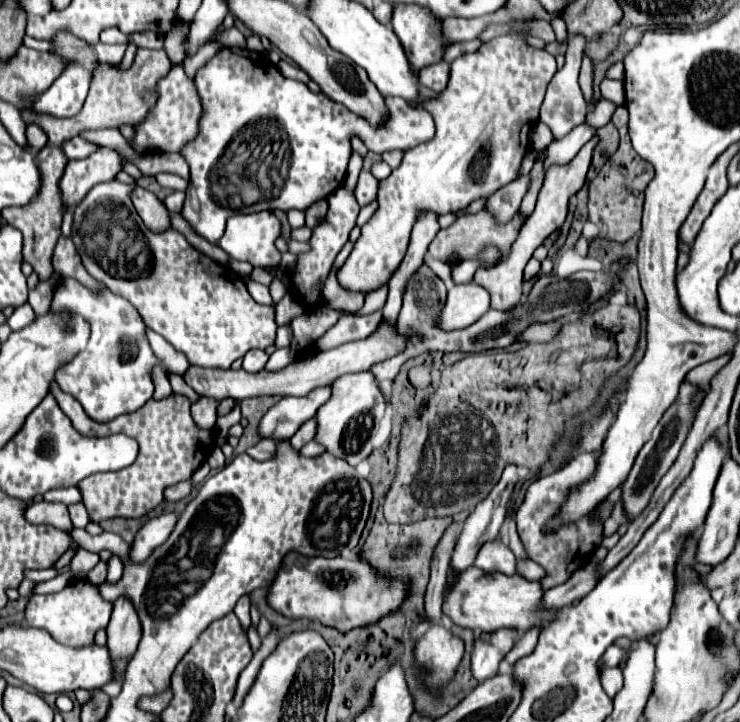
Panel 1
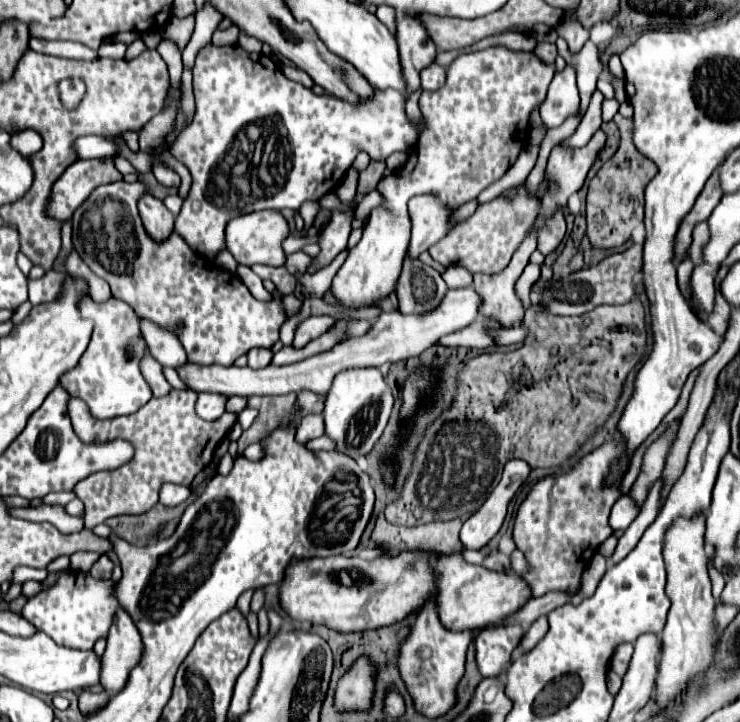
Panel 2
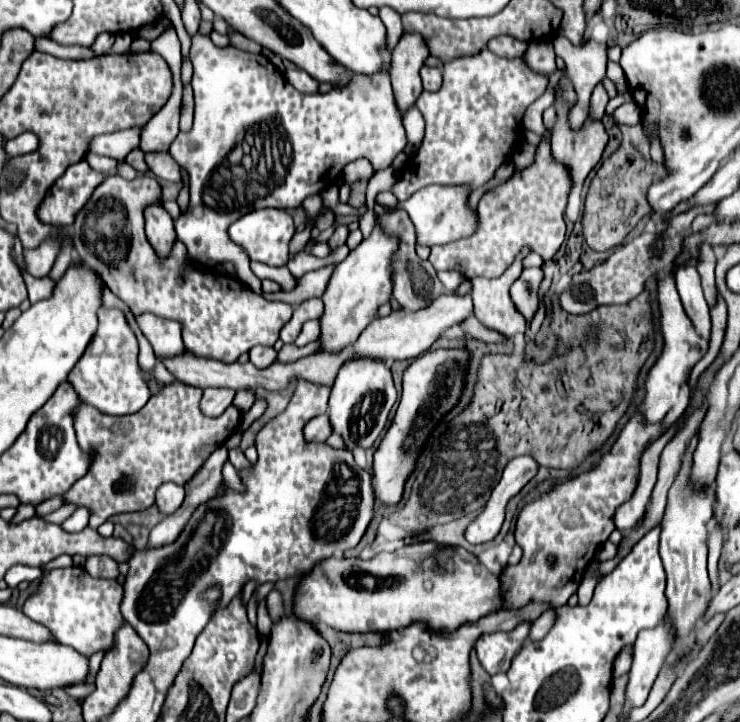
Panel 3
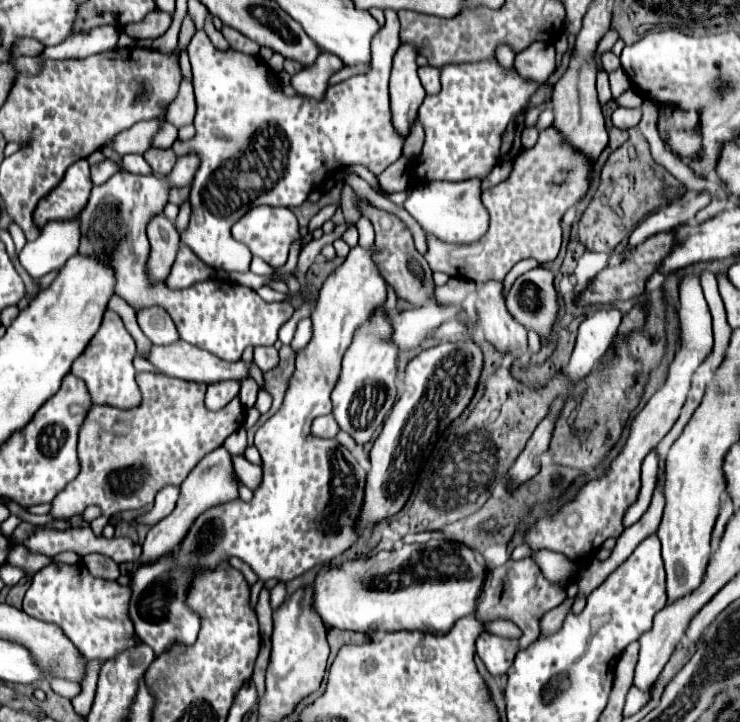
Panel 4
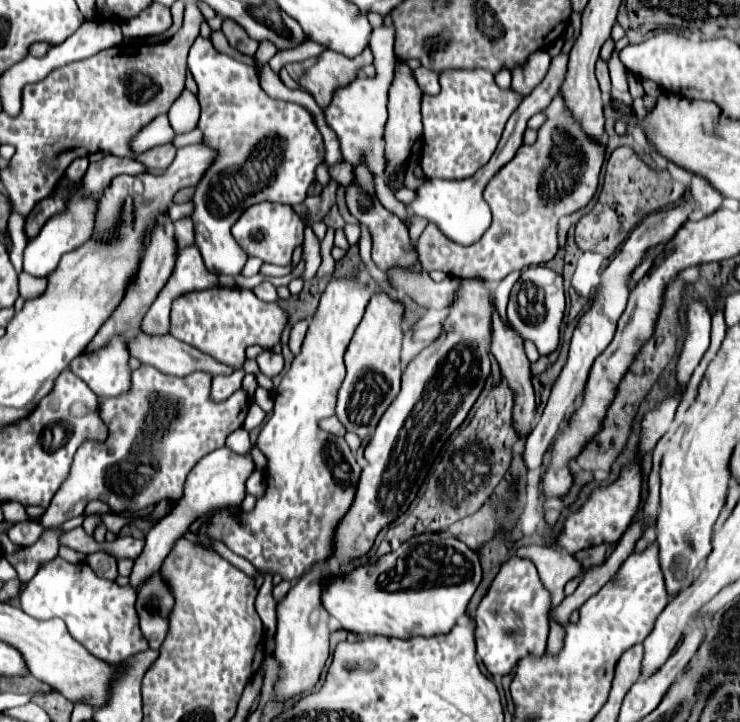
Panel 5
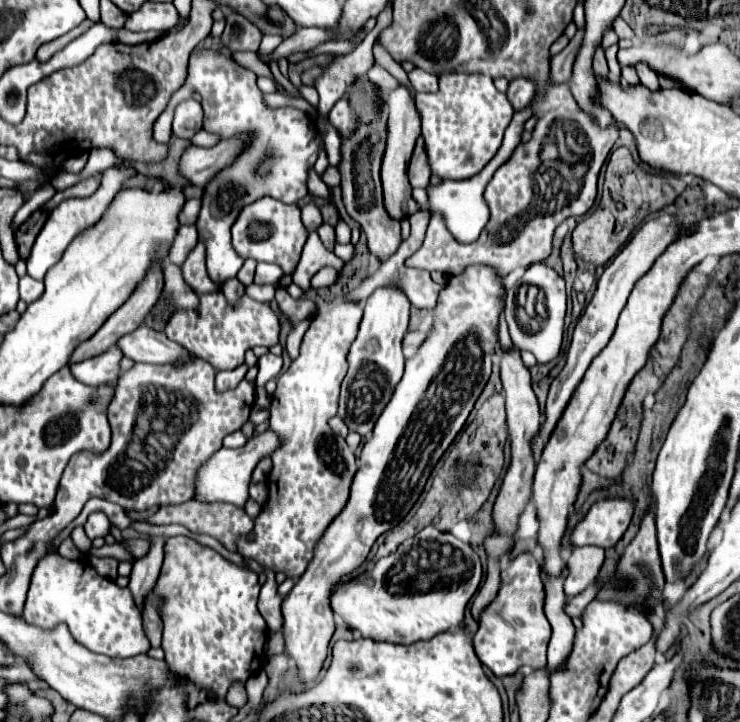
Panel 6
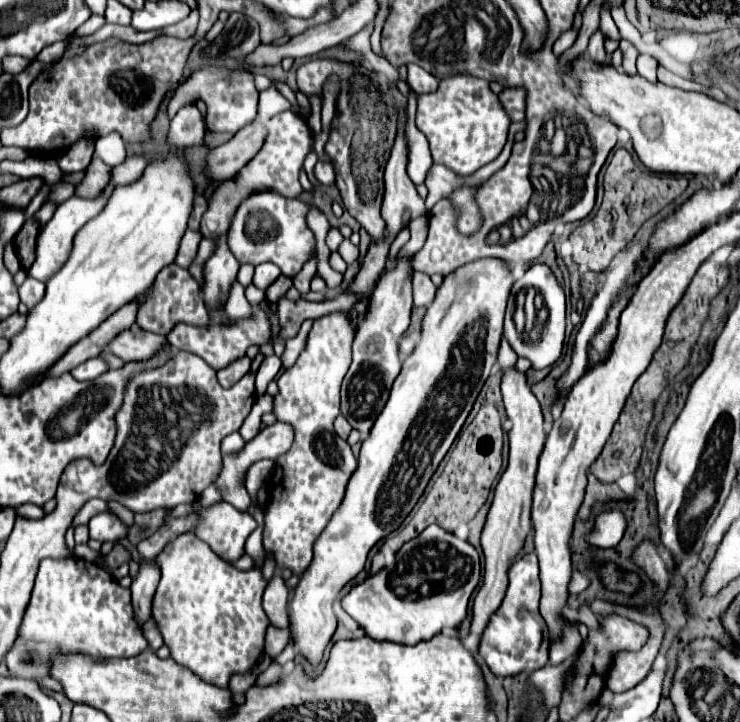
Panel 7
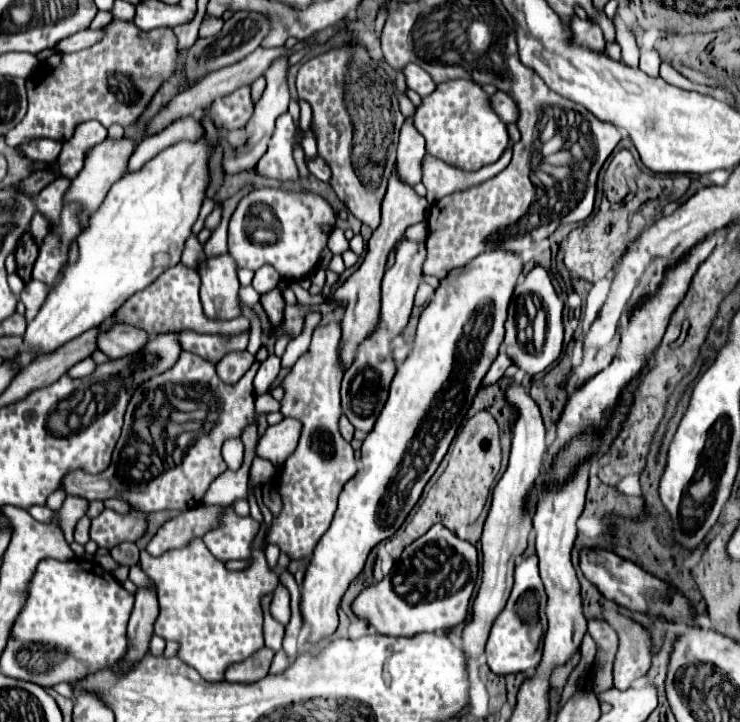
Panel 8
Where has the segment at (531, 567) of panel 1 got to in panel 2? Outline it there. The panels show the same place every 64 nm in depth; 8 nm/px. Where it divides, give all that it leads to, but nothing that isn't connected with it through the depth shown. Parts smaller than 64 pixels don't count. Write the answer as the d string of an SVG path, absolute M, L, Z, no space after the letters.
M515 549L511 554L511 566L512 571L518 575L522 575L529 570L523 553L518 549Z

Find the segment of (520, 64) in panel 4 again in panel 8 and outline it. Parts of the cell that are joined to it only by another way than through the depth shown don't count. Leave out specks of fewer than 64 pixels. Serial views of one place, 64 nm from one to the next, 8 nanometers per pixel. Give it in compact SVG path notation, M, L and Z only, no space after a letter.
M496 92L492 96L492 108L496 108L496 112L500 112L500 118L506 122L506 124L516 124L518 122L518 106L514 102L514 98L506 92Z

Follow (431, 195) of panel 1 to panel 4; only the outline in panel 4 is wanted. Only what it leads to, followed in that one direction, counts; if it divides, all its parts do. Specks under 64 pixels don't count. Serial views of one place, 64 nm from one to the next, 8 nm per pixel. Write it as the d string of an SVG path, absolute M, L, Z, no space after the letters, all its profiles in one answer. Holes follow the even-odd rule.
M496 58L480 60L480 62L466 62L466 64L448 64L442 68L442 90L434 96L426 96L418 116L426 130L426 142L416 158L418 168L412 168L414 182L432 182L432 180L448 180L448 182L462 182L470 178L484 180L492 168L500 160L500 146L502 134L506 132L510 120L520 114L530 98L540 90L542 82L522 78L516 68L504 68ZM376 244L368 248L364 246L352 248L348 258L324 280L320 296L318 296L318 306L312 312L314 336L310 344L304 350L300 350L300 354L296 356L296 372L286 390L284 404L272 418L268 418L258 428L256 438L254 438L254 446L258 448L262 456L262 482L254 490L252 500L244 502L236 498L226 504L208 508L194 520L186 538L178 544L176 550L156 558L154 562L136 564L130 578L132 596L128 604L128 614L134 624L136 634L140 636L142 642L146 642L154 650L156 658L168 652L172 644L192 646L196 642L196 636L200 632L200 614L188 606L186 598L188 598L194 578L200 576L202 572L216 570L220 564L230 564L230 558L240 558L258 574L262 582L270 578L288 582L318 564L334 560L360 538L360 532L356 530L356 522L364 506L366 470L336 440L324 440L324 438L312 436L310 424L316 416L330 414L332 410L330 392L336 386L336 380L340 376L340 360L344 352L348 350L348 346L352 344L356 328L368 322L372 314L376 312L376 308L380 308L386 302L388 284L374 260L376 252L378 252Z

